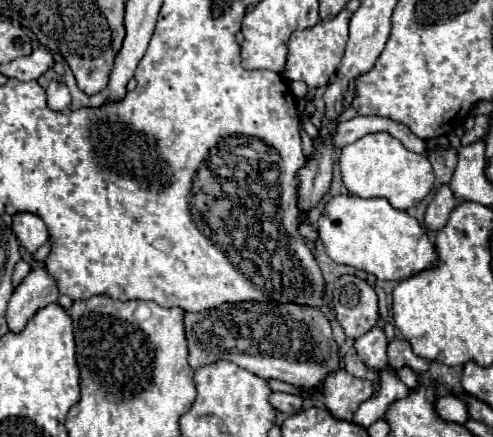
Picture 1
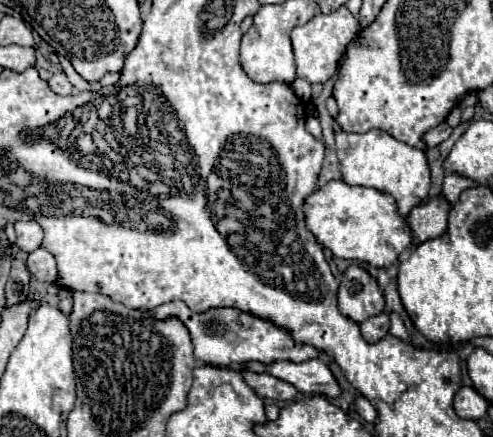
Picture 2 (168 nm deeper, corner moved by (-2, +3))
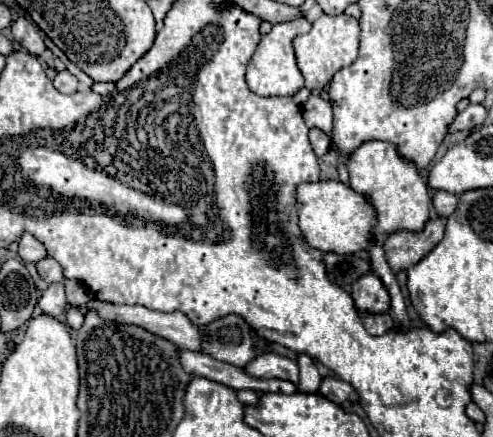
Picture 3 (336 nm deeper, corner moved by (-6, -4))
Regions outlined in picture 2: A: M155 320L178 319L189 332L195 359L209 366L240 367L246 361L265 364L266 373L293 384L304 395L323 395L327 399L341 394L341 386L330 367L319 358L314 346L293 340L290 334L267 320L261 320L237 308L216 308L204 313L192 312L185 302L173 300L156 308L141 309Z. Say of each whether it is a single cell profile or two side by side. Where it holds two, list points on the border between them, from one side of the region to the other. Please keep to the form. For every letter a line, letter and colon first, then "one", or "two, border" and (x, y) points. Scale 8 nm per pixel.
A: two, border (318, 358), (313, 357), (298, 362), (279, 359), (270, 361), (265, 365)

